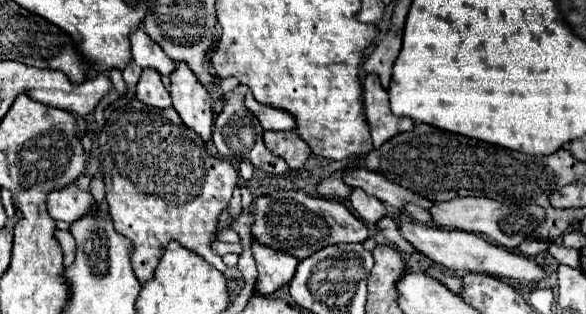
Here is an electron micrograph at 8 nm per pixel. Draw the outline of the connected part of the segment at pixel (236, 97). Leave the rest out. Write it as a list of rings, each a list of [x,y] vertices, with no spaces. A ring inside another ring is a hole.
[[[238,85],[232,92],[228,92],[224,96],[224,110],[220,112],[220,116],[214,122],[214,132],[212,132],[212,142],[218,150],[218,154],[222,158],[240,158],[240,160],[248,160],[252,162],[254,168],[260,168],[264,172],[272,172],[272,174],[284,174],[288,170],[286,162],[278,156],[274,156],[268,148],[264,148],[264,140],[262,140],[262,126],[258,124],[258,120],[254,120],[254,116],[250,116],[250,110],[244,106],[244,94],[248,92],[246,85]]]

